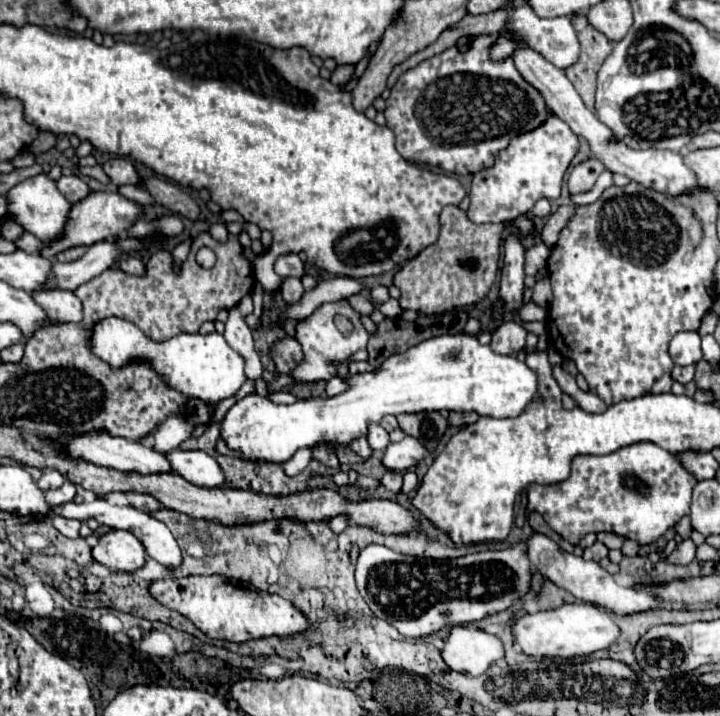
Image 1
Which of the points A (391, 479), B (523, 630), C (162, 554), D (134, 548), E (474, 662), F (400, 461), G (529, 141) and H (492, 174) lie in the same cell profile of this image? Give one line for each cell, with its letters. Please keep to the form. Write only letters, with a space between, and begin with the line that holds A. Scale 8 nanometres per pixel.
A
B
C
D
E
F
G H

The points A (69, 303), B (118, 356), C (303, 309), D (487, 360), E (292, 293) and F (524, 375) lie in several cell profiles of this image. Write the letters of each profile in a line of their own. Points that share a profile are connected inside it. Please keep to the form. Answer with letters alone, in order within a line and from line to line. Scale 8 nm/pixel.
A
B
C
D F
E

